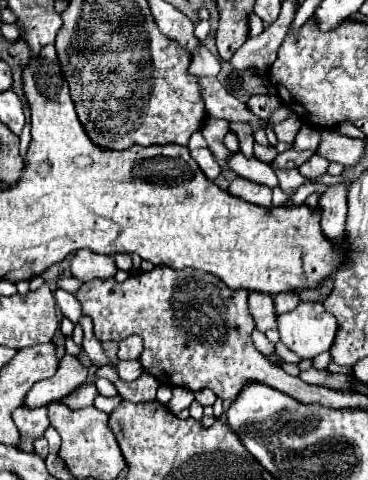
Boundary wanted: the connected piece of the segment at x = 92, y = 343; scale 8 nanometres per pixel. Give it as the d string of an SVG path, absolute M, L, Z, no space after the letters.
M83 315L81 317L81 323L79 323L81 327L83 327L83 331L85 331L85 339L83 339L83 349L85 349L85 353L89 355L89 359L91 359L91 363L95 365L95 367L105 367L105 365L113 365L111 361L109 361L109 357L105 355L105 351L103 351L103 345L101 345L101 341L93 335L93 323Z

